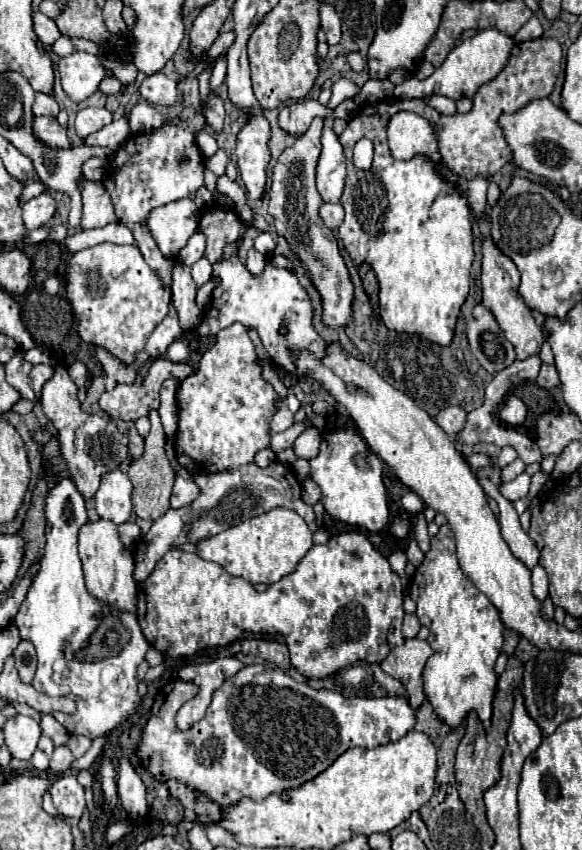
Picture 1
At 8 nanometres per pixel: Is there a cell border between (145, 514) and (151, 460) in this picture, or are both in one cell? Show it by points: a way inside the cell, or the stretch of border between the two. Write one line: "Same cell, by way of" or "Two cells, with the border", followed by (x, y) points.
Same cell, by way of (142, 487)

